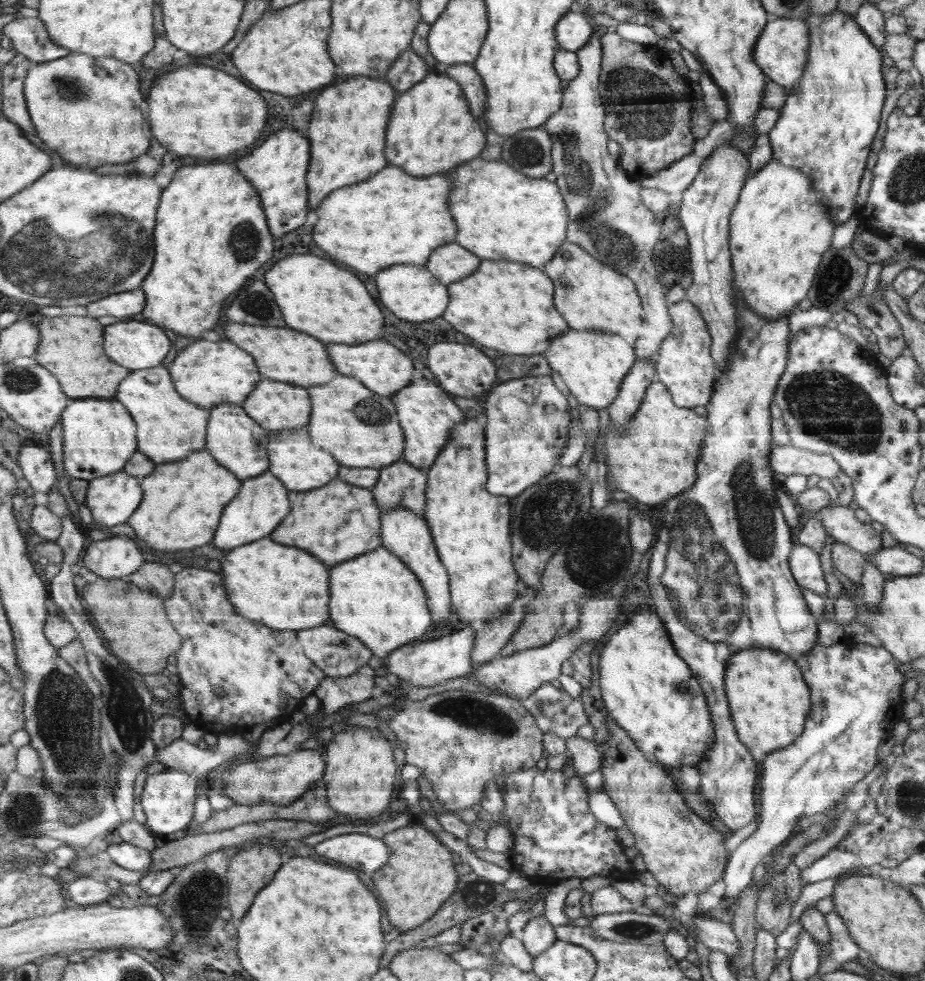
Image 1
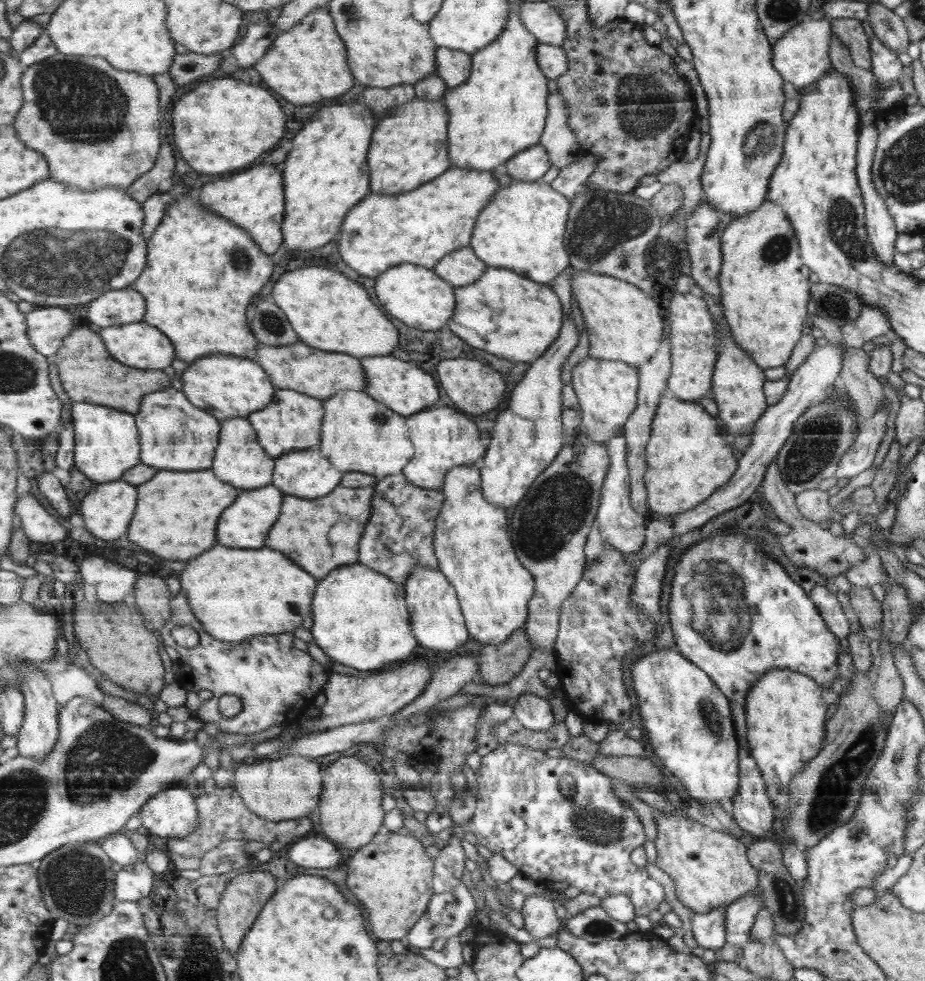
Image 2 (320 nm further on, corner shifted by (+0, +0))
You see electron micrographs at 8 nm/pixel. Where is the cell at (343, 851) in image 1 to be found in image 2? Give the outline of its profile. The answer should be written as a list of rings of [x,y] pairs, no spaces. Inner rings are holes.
[[[310,834],[304,840],[297,840],[283,852],[290,863],[304,868],[335,868],[342,860],[340,847],[321,834]]]

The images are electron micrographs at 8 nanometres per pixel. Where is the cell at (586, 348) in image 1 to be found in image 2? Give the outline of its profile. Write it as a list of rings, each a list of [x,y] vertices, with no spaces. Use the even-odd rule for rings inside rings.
[[[586,357],[573,369],[571,385],[581,406],[581,426],[588,440],[605,443],[623,434],[624,423],[638,406],[638,369],[621,360]]]

